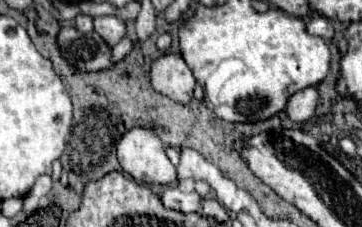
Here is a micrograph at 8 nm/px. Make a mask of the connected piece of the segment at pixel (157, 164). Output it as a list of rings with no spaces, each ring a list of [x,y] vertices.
[[[135,126],[117,144],[117,158],[125,172],[137,182],[171,184],[177,180],[175,166],[165,154],[165,146],[149,128]]]

